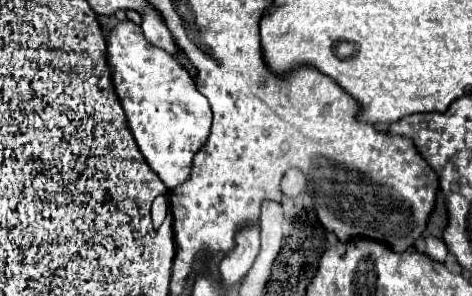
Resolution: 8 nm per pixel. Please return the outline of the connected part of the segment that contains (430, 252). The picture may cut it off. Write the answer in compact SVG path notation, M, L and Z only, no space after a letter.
M428 237L426 239L426 249L424 249L424 255L432 261L438 261L438 263L444 263L446 255L448 255L448 249L444 245L444 241L440 241L438 237Z

